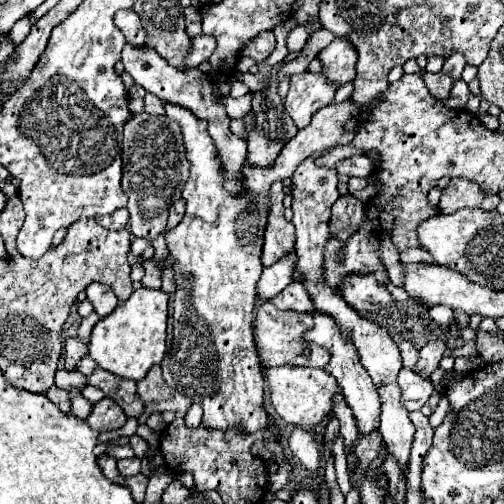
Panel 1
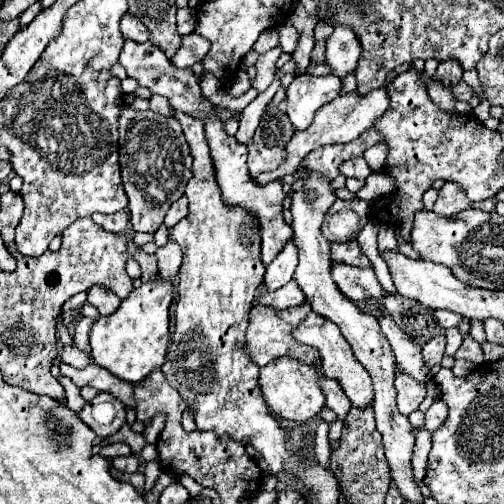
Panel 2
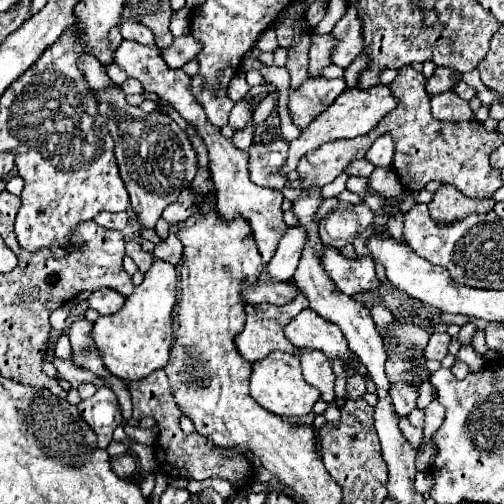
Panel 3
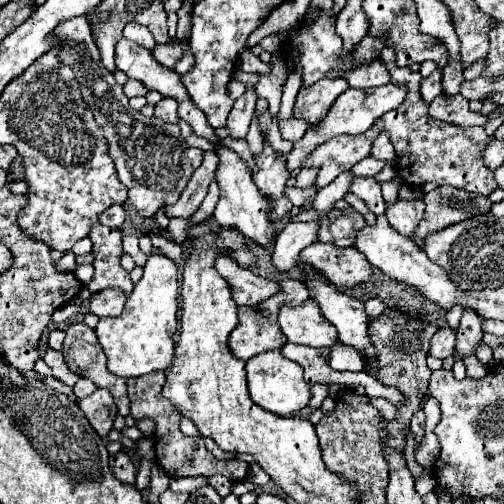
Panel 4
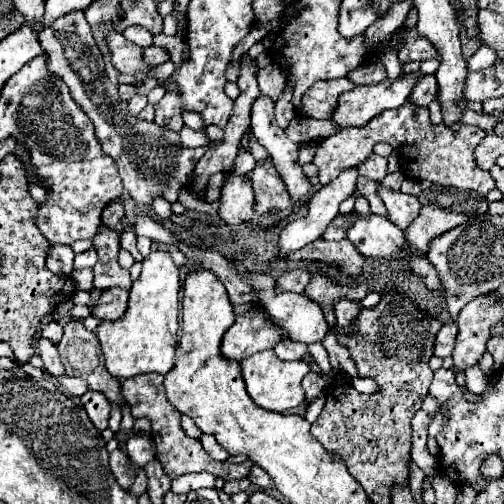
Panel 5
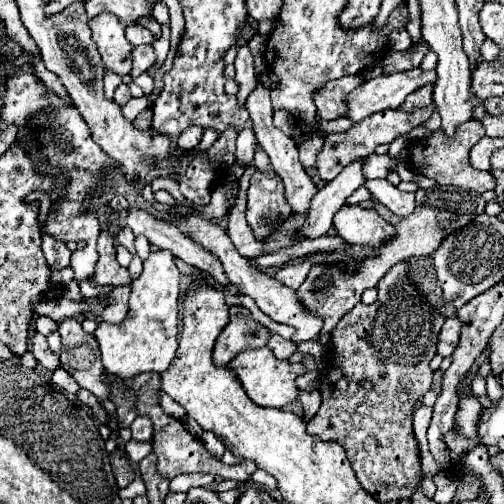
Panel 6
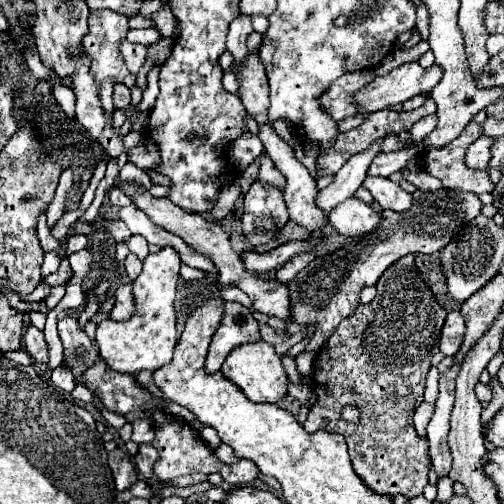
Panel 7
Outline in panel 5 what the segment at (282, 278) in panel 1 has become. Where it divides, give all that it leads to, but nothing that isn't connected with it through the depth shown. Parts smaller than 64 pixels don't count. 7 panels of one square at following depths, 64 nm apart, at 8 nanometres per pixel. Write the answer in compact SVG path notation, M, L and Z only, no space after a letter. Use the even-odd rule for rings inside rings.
M348 168L344 170L336 180L332 180L330 184L322 186L316 196L308 202L308 216L304 218L298 218L294 222L290 222L282 232L280 232L280 240L278 240L278 256L284 260L290 252L296 252L300 250L302 246L318 240L322 236L322 232L326 230L326 226L334 220L334 216L338 214L338 206L340 202L344 202L348 196L354 194L354 188L356 188L356 178L358 178L358 170L356 168Z

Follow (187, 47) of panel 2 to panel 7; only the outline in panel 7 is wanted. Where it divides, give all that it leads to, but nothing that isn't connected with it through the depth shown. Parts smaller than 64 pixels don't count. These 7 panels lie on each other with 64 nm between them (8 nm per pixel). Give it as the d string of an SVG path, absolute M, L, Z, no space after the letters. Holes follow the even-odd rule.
M124 40L120 44L120 52L128 64L128 70L130 74L138 74L138 70L142 68L142 64L146 62L146 56L148 56L148 46L142 46L142 44L132 44L128 40Z

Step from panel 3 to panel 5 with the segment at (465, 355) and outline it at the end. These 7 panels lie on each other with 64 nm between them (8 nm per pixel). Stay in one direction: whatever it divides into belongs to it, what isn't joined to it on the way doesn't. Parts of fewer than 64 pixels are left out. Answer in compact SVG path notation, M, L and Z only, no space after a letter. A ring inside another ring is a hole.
M474 364L472 368L466 368L466 386L470 392L474 394L480 394L486 390L486 384L488 384L488 376L480 370L478 364Z

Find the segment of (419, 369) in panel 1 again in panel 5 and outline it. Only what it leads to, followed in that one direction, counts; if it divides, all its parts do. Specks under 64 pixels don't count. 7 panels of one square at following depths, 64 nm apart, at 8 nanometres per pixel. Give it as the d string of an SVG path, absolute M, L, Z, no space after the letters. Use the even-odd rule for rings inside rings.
M444 324L440 328L440 332L436 334L436 342L434 342L434 356L446 358L452 356L454 350L454 342L456 342L456 334L458 334L458 326L456 324Z

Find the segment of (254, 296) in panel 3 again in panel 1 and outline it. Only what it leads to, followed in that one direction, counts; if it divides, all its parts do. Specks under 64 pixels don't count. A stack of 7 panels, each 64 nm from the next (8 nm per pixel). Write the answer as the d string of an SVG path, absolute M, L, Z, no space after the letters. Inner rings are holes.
M300 282L288 284L276 298L272 298L274 306L282 310L294 310L294 312L304 312L304 314L314 314L316 308L312 304L312 298L308 292L304 292L304 286Z

